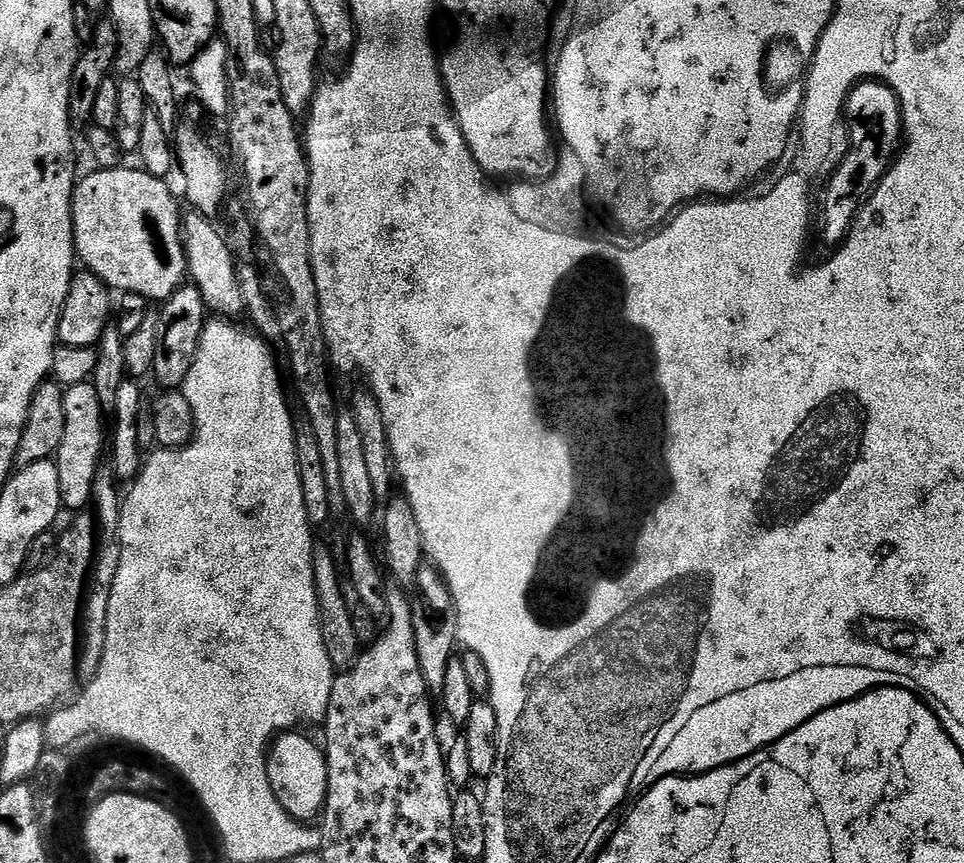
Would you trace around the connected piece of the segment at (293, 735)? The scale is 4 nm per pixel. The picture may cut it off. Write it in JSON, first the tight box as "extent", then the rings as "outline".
{"extent":[268,730,328,822],"outline":[[[300,730],[282,732],[268,749],[268,777],[274,790],[274,798],[295,820],[312,822],[321,815],[328,800],[328,758],[320,748]]]}

